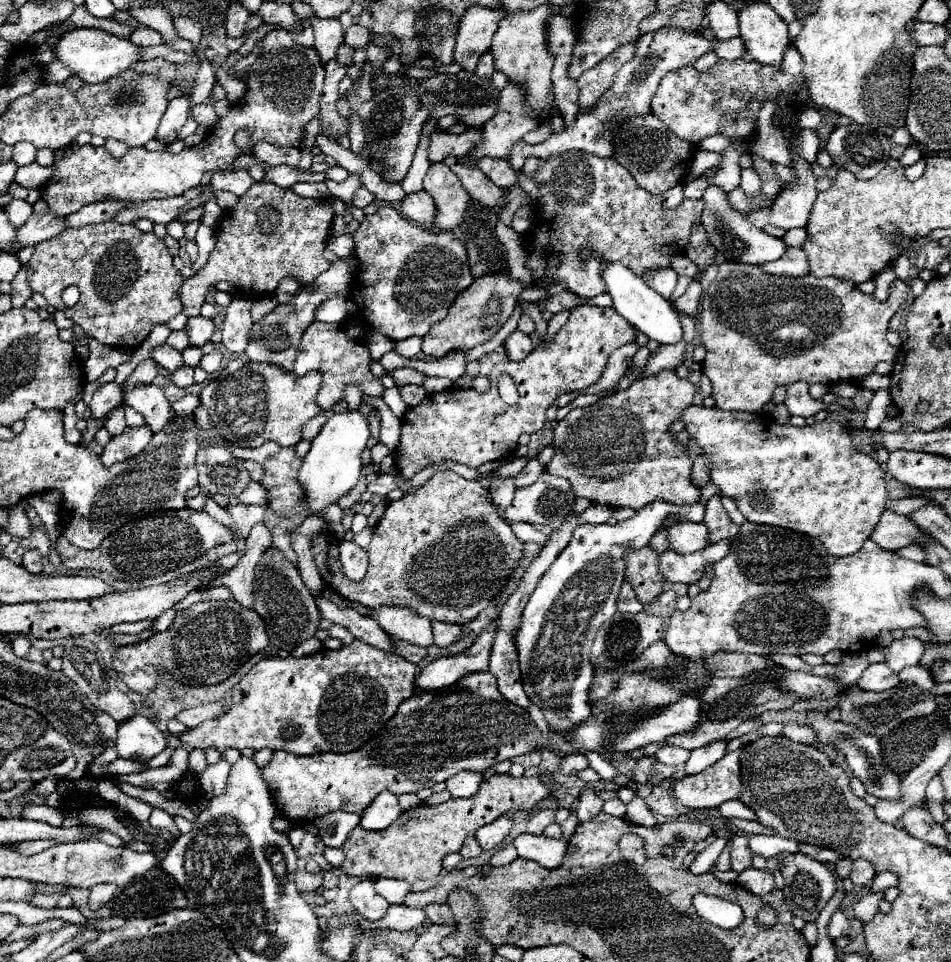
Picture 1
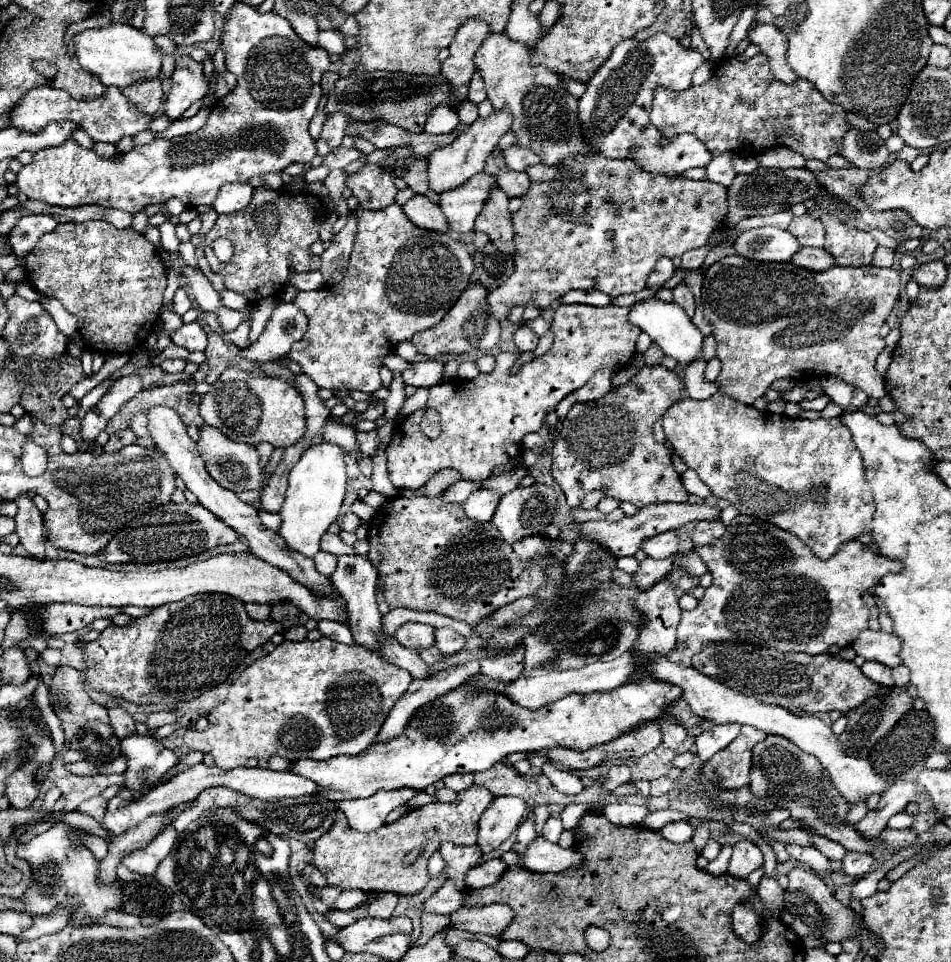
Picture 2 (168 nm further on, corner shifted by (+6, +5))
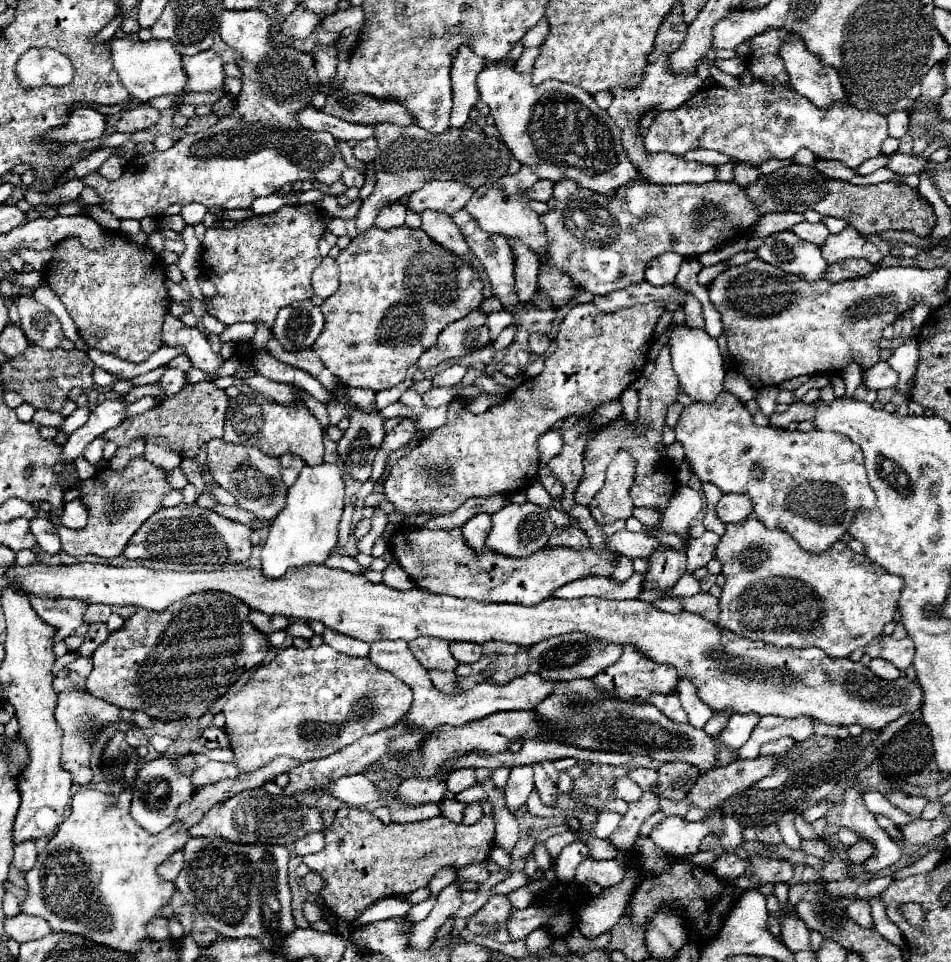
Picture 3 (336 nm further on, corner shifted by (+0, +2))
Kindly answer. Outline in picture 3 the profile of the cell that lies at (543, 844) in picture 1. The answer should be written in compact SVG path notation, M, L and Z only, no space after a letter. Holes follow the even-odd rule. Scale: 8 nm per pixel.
M587 856L575 870L575 882L595 882L601 888L611 888L619 884L625 876L625 866L619 860L595 860Z

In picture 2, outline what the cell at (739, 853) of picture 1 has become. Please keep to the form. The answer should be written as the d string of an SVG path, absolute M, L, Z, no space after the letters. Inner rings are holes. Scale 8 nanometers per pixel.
M739 841L733 845L733 857L729 863L729 875L737 879L747 879L757 867L763 867L763 853L753 841Z

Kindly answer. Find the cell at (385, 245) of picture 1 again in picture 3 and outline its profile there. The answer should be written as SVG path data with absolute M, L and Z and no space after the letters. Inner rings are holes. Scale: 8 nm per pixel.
M373 226L371 230L355 236L351 244L339 252L336 261L340 270L339 290L321 304L325 326L321 338L317 338L311 350L319 358L323 358L325 368L343 386L367 388L373 392L397 386L405 380L407 368L435 344L439 332L447 324L477 310L483 300L479 270L463 262L453 252L445 250L435 240L427 238L421 228L413 230L407 226L399 226L381 230Z

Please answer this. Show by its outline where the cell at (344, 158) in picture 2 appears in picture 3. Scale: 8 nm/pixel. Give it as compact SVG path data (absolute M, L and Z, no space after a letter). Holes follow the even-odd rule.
M369 138L367 142L357 142L353 146L353 156L357 160L363 160L363 162L371 162L377 154L377 140L375 138Z

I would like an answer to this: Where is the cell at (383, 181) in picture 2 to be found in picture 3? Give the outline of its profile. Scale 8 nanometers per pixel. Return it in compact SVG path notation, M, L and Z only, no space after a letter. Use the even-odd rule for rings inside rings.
M399 200L389 204L389 206L383 206L379 216L375 218L375 226L383 228L383 230L395 228L395 226L403 226L405 224L405 212L407 212L407 208Z

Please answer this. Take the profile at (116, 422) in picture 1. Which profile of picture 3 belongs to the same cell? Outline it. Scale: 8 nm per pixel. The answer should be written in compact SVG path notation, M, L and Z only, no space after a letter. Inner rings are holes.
M213 382L185 384L179 394L161 400L157 406L145 410L143 414L123 420L123 426L117 426L115 430L107 430L107 434L103 436L107 440L113 440L117 446L125 446L135 438L161 436L161 438L167 438L171 448L179 452L183 458L195 456L199 454L199 446L203 442L223 436L223 420L225 420L227 402L229 402L229 396L223 390L215 388Z

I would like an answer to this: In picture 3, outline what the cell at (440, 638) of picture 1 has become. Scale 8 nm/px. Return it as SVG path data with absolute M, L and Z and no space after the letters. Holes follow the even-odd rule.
M451 642L451 654L457 662L465 662L465 664L473 664L481 658L481 646L479 644L471 644L471 642Z

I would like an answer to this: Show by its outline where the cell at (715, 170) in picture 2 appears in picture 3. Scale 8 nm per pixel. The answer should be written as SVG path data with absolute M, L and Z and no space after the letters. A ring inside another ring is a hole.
M739 164L735 170L733 170L733 182L741 188L745 188L747 184L751 184L751 180L755 180L759 176L759 172L753 168L753 166L747 166L747 164Z

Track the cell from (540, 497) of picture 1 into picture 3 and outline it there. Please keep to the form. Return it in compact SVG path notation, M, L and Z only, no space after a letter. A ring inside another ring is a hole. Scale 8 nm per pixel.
M531 502L507 504L503 510L495 512L491 520L493 520L493 526L485 544L491 550L497 550L499 554L509 554L513 558L525 558L531 552L541 550L547 544L551 532L555 530L555 524L549 520L549 510Z

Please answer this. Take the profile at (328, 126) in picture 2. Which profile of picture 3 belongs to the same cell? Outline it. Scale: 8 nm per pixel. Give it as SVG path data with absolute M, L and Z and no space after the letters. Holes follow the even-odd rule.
M345 168L343 174L341 174L341 180L343 180L345 186L363 186L365 176L359 174L355 168Z

